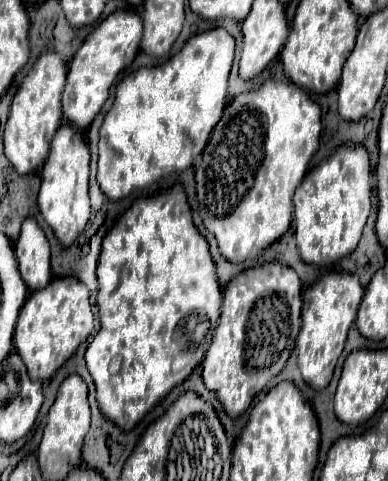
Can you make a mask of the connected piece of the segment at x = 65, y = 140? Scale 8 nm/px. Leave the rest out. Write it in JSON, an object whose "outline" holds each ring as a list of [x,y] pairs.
{"outline":[[[61,126],[53,138],[49,158],[43,166],[41,190],[39,190],[39,210],[45,222],[53,228],[57,240],[67,248],[85,230],[91,206],[89,206],[89,148],[83,134],[75,132],[71,126]]]}

